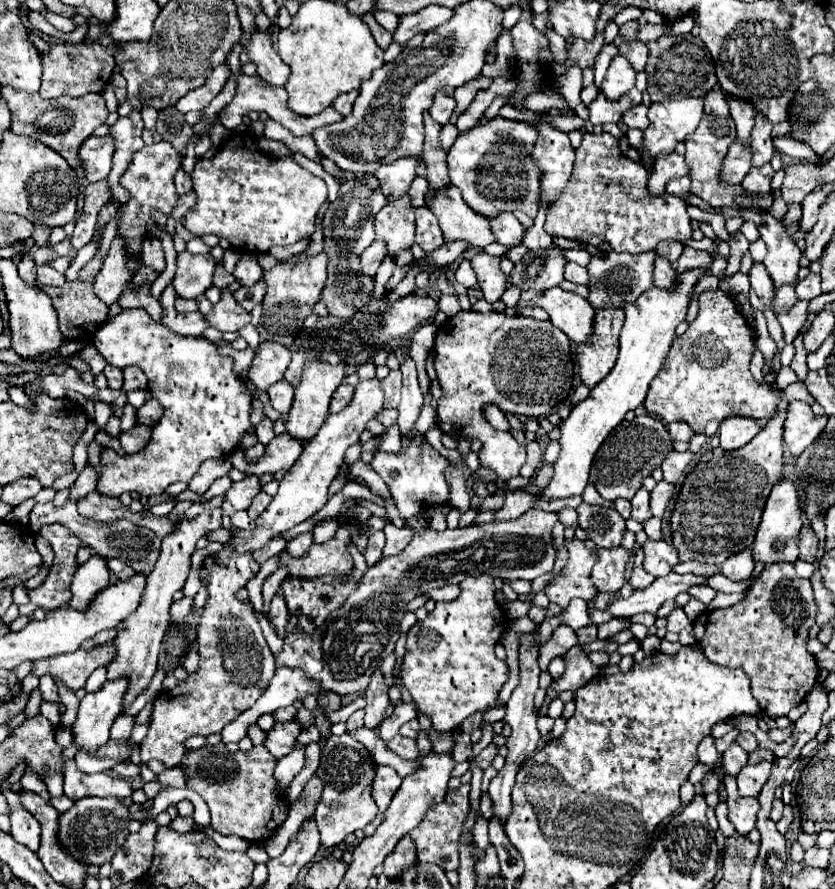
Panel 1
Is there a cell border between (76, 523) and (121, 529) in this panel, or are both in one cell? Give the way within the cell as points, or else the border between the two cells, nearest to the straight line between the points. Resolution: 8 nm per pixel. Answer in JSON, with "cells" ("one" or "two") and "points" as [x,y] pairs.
{"cells":"one","points":[[98,530]]}

